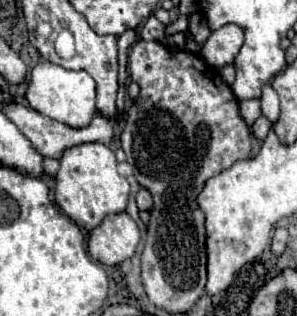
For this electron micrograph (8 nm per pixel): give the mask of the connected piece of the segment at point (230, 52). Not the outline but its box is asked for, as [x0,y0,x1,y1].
[200,26,244,70]

